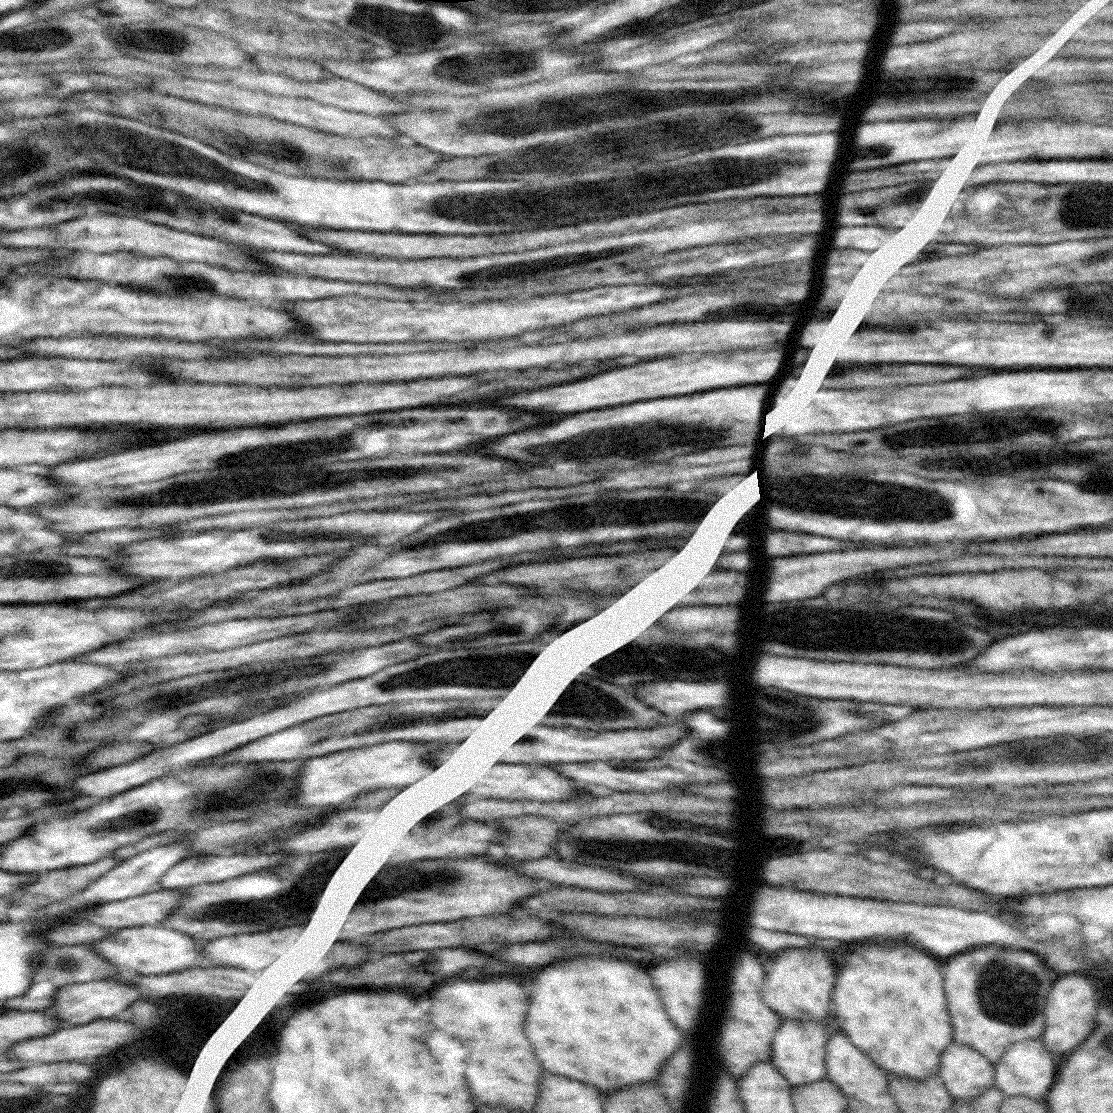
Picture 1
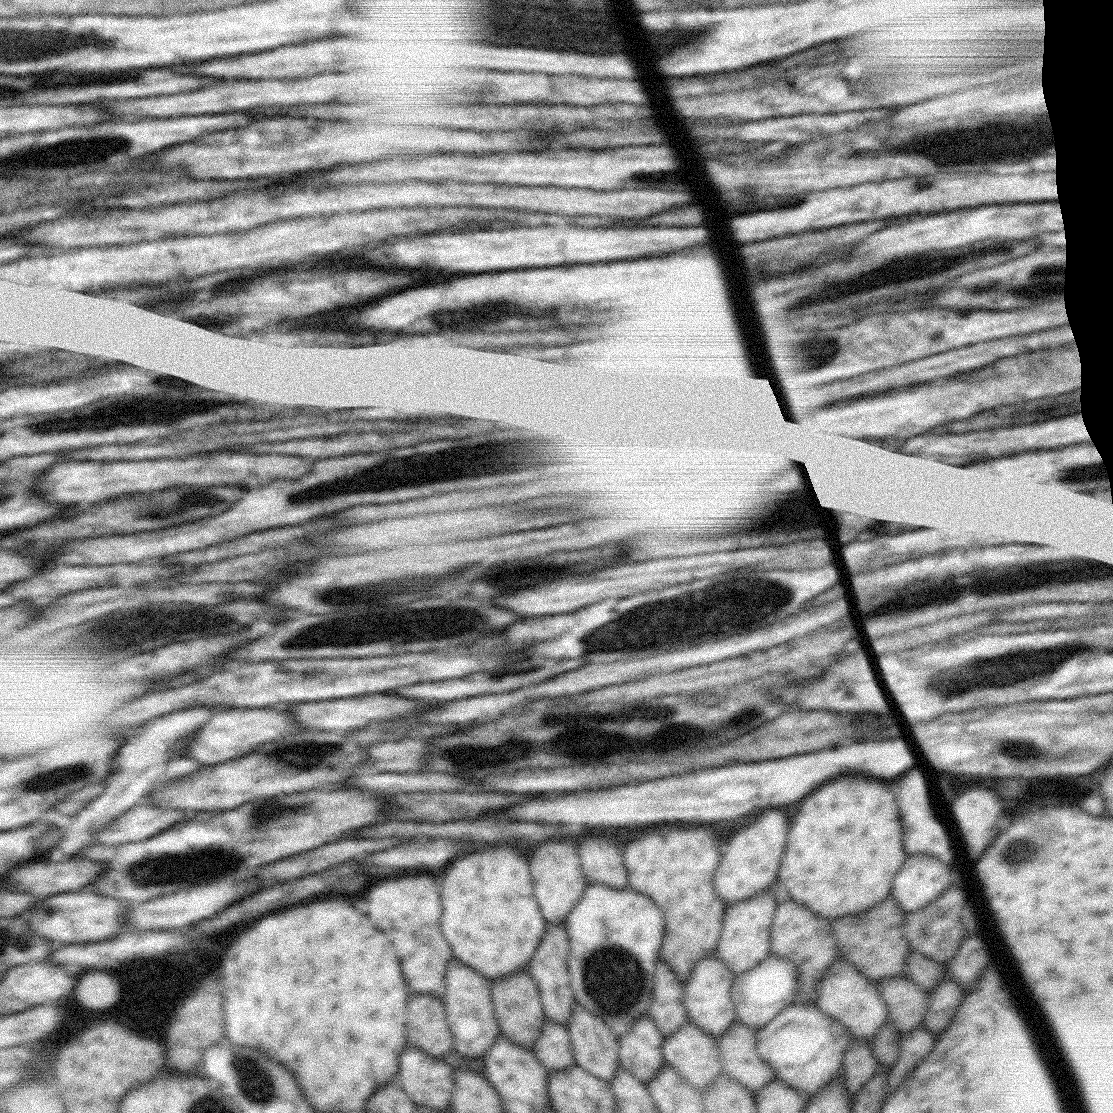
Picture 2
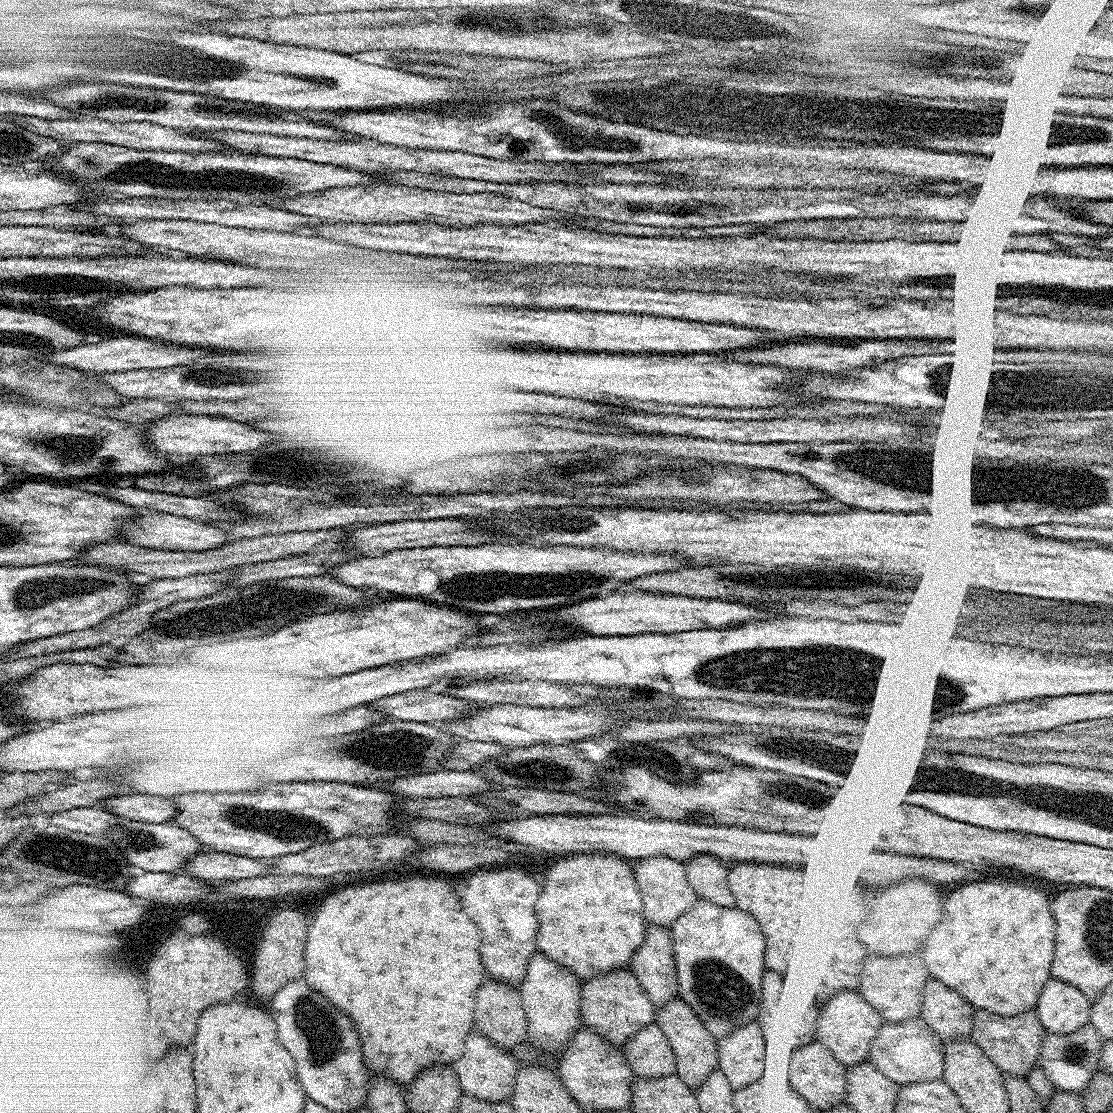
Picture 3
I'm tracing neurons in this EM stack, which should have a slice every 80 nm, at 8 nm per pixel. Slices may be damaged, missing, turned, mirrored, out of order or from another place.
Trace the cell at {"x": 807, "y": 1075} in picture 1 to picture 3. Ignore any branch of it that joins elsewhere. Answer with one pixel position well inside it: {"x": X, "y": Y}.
{"x": 894, "y": 983}

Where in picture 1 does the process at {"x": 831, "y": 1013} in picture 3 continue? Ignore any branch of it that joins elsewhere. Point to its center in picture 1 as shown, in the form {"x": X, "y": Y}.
{"x": 766, "y": 1092}

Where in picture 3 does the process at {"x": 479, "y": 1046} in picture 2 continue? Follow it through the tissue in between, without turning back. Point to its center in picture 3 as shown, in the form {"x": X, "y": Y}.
{"x": 551, "y": 991}

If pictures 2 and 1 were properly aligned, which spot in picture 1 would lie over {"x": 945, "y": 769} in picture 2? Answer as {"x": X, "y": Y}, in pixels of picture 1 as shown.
{"x": 1046, "y": 942}

